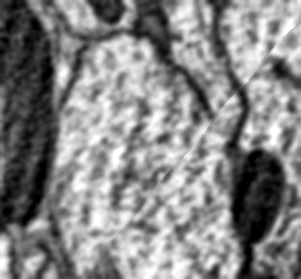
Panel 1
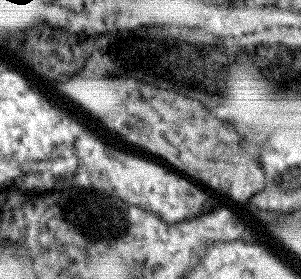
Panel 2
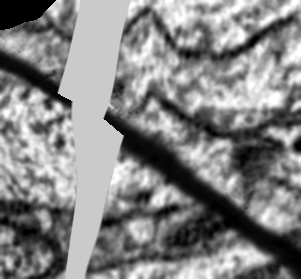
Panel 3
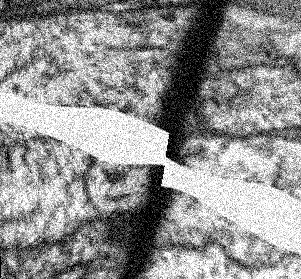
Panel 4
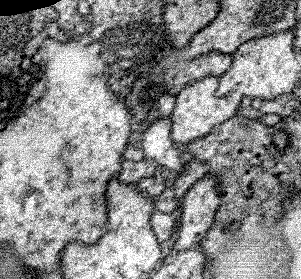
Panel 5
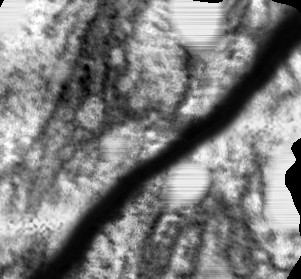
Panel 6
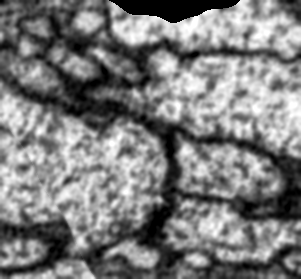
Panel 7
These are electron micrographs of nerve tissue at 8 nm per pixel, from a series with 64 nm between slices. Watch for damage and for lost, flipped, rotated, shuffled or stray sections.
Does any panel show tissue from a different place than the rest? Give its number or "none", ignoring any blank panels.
5

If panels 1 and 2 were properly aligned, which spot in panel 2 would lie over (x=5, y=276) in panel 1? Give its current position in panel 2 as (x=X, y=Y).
(x=58, y=14)

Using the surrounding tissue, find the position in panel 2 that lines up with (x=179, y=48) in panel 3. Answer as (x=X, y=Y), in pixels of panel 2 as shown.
(x=205, y=253)

